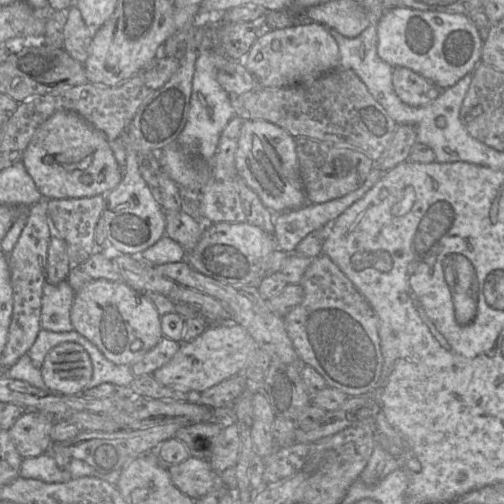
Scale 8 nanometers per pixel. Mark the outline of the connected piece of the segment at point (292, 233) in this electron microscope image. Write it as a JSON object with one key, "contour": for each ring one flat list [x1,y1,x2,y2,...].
{"contour":[[377,167,369,172,365,182,355,191,325,203,304,206,275,214,274,237,277,249,294,253,298,243,308,234,332,222,354,202,362,198,383,175]]}

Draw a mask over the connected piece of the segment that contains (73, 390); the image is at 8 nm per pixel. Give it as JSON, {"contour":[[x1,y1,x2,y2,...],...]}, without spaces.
{"contour":[[64,342,51,349,40,370,48,389,68,395,81,394,92,377,90,356,75,342]]}

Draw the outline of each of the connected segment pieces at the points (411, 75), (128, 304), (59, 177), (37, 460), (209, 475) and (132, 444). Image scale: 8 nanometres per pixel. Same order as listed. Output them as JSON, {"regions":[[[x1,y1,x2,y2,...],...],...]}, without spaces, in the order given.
{"regions":[[[393,67,392,85,399,99,412,107,435,100,442,91,429,80,405,67]],[[96,279,74,295,70,313,74,330,95,344,103,355,118,365,139,361,164,336,161,315,153,302,124,282]],[[72,111,56,112,37,128,22,162,44,200,106,195,123,178,110,141]],[[51,453,33,458,23,458,19,476,47,483,67,482,72,479,70,471,60,468]],[[189,456,179,464,166,465,173,484,189,498,199,499,219,485,219,474,215,473,209,461]],[[167,423,144,429,120,429,114,432,81,430,71,440,56,442,67,448,71,457,82,460,101,474,108,474,121,469,136,457,155,452,161,443,174,438,176,432,184,425,191,423]]]}

